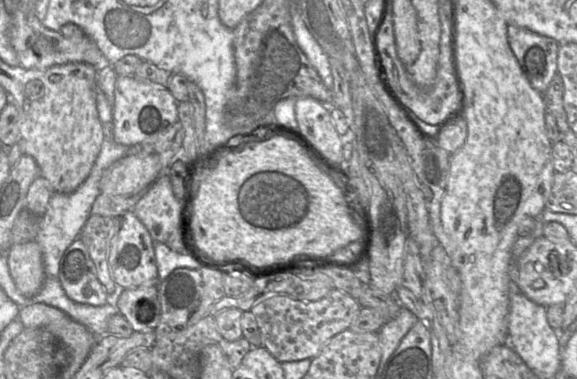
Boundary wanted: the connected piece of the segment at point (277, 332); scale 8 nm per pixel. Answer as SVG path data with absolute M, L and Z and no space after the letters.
M332 289L317 301L303 301L288 296L274 296L255 305L250 312L256 317L262 346L280 363L313 359L335 335L349 329L362 307L350 295Z

